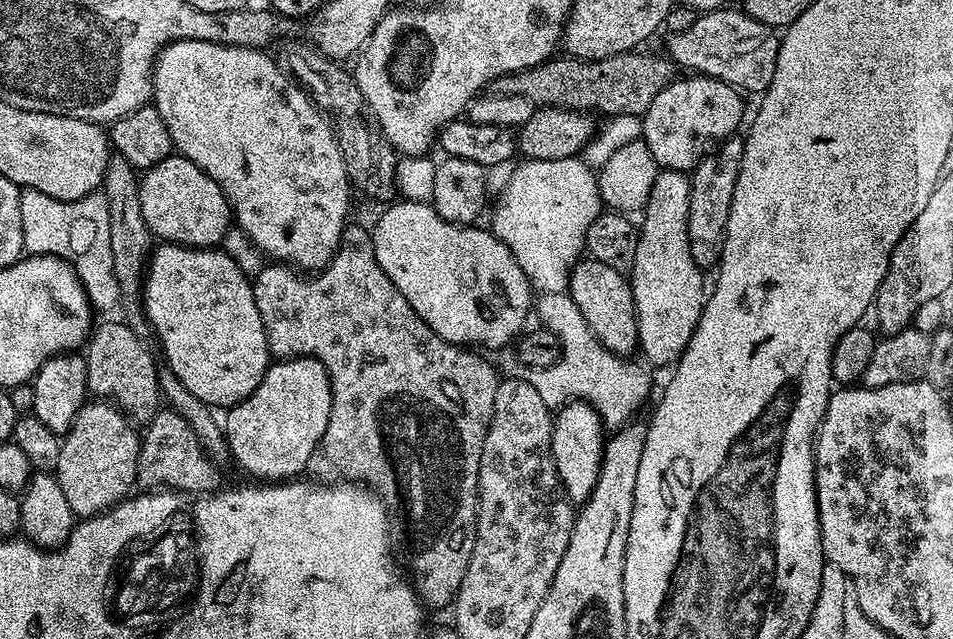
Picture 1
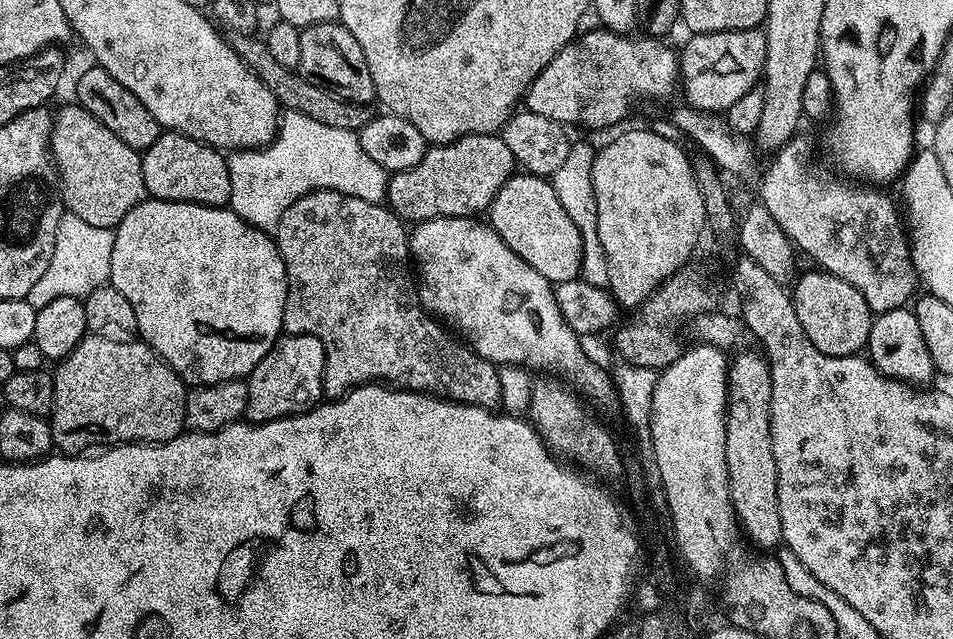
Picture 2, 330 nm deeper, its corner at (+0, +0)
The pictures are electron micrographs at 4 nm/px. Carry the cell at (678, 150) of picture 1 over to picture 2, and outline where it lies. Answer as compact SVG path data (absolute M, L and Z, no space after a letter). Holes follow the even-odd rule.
M751 28L750 30L730 30L729 32L697 32L687 37L689 40L685 42L684 49L681 47L678 52L680 62L680 78L679 83L684 88L684 96L691 107L697 108L699 112L714 112L717 114L727 113L730 106L734 106L734 102L738 102L738 98L742 98L742 94L746 94L746 90L757 87L761 83L762 73L764 71L764 63L766 62L766 38L760 28Z

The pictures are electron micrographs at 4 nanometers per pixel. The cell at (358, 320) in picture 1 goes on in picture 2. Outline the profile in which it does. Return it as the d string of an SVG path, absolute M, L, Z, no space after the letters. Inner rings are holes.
M319 188L316 192L298 198L298 202L294 202L294 206L290 206L290 210L286 210L286 214L282 214L274 233L274 239L282 254L282 262L286 266L286 278L288 279L288 293L284 307L284 332L289 336L313 336L318 338L318 342L322 342L325 397L339 398L348 395L352 389L359 388L361 384L383 382L389 386L402 388L406 392L427 392L459 404L493 410L501 407L499 367L491 364L486 358L482 358L473 348L469 348L463 339L453 335L441 321L420 305L418 284L414 279L413 265L410 263L410 232L405 221L401 220L391 208L384 204L362 202L362 198L354 198L350 194L338 194L334 190Z

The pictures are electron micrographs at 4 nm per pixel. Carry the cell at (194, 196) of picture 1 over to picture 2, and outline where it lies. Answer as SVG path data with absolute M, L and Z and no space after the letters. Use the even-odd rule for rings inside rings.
M161 131L159 138L154 142L154 146L143 149L140 161L142 162L142 178L144 179L145 193L153 200L169 200L170 202L186 202L187 204L205 204L206 206L214 206L222 208L228 204L230 198L230 170L228 169L228 161L225 153L219 148L211 148L209 144L198 142L189 136L183 136L181 132Z

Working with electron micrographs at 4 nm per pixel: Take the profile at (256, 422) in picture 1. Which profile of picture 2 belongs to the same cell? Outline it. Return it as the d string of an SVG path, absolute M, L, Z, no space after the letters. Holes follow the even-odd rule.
M281 335L276 345L254 366L247 376L247 419L254 424L265 424L278 418L309 412L321 403L324 396L324 351L322 342L313 336Z

